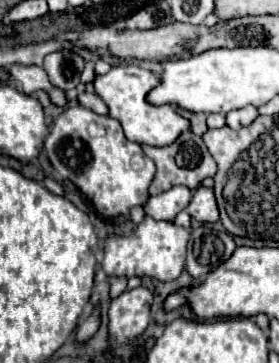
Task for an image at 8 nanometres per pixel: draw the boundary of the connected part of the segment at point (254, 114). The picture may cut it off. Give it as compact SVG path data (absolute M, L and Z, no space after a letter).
M246 106L246 108L240 108L240 110L232 110L226 114L226 124L234 130L238 128L244 128L244 126L250 126L254 120L258 118L258 110L254 106Z

